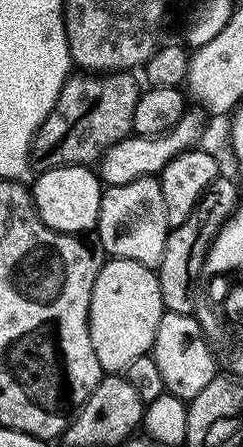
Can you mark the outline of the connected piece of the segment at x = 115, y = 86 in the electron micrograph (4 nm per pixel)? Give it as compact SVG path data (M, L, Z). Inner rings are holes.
M110 73L105 76L106 84L90 107L79 116L68 133L58 137L58 123L46 119L38 126L30 145L31 172L41 173L57 167L90 167L97 164L102 154L122 139L131 138L133 113L136 110L140 86L130 73Z

